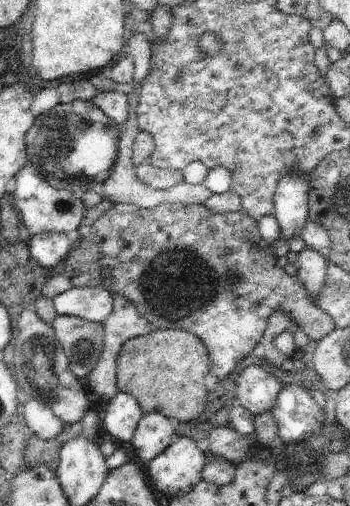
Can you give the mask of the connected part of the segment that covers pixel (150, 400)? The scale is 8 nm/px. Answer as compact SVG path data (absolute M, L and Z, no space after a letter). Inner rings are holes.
M179 328L153 329L123 345L118 356L116 387L119 393L129 394L137 400L143 417L158 412L184 426L193 424L205 410L208 392L204 380L209 372L209 351L195 334Z

